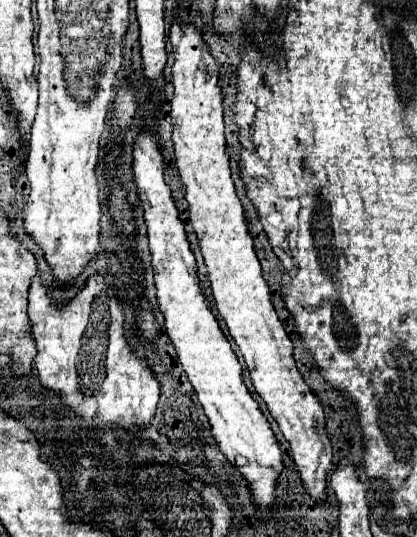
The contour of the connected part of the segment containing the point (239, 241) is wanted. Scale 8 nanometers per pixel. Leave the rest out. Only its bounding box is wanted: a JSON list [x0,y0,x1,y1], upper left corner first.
[169,23,333,501]

